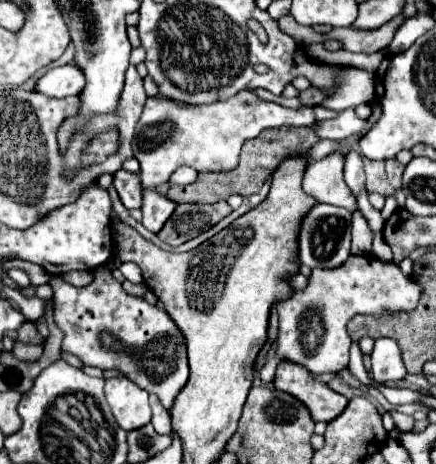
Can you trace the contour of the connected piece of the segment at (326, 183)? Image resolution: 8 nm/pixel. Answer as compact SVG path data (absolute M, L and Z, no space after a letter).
M330 153L328 157L308 165L302 179L302 189L320 203L330 203L354 211L358 209L358 205L344 181L342 171L344 171L344 155Z

